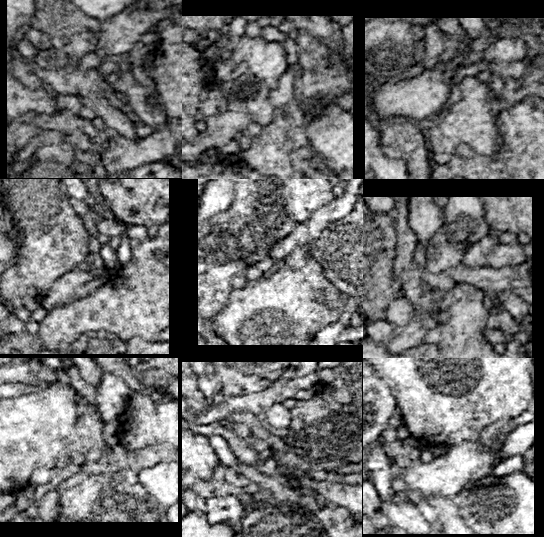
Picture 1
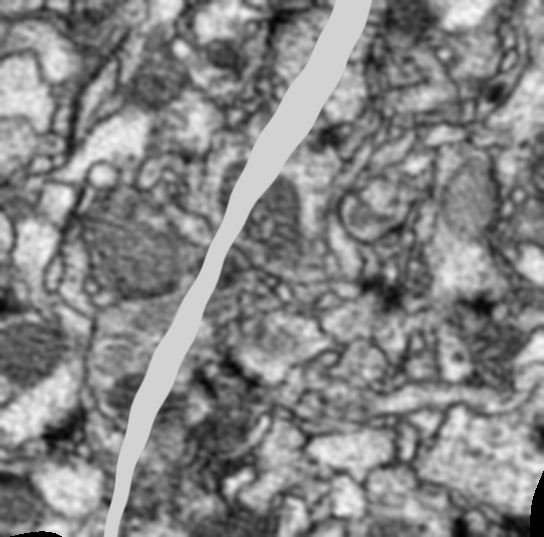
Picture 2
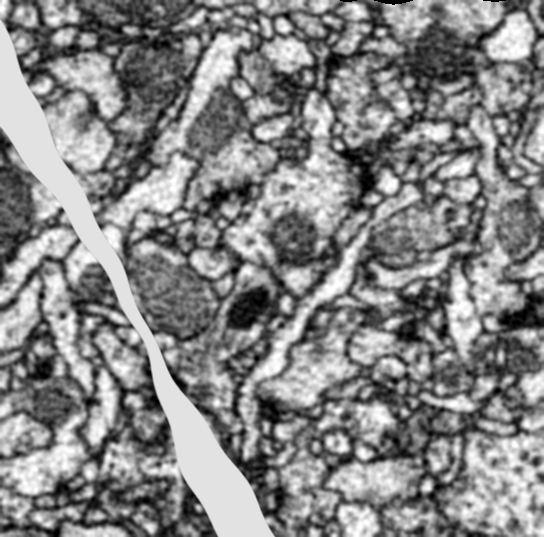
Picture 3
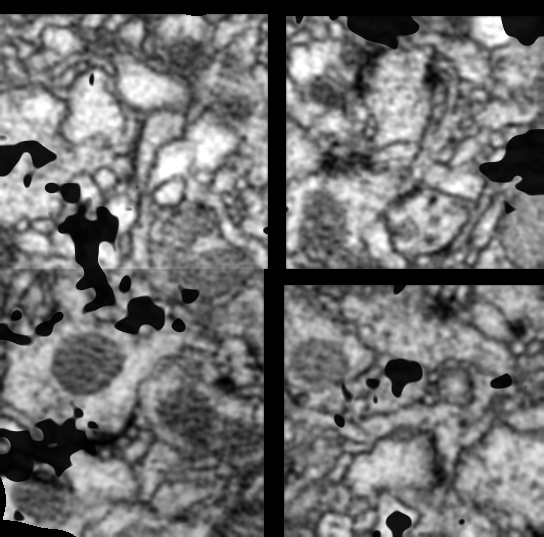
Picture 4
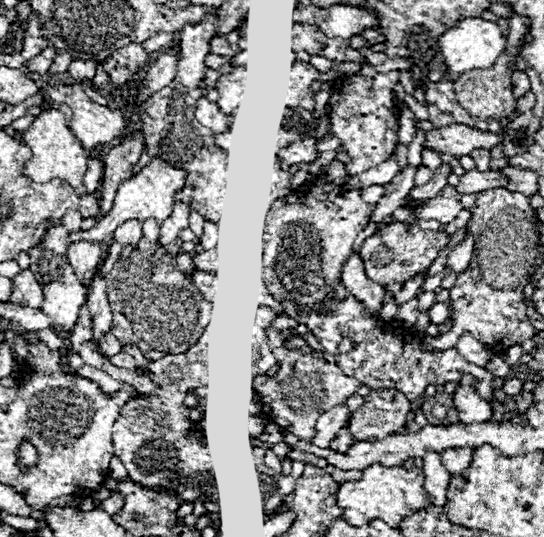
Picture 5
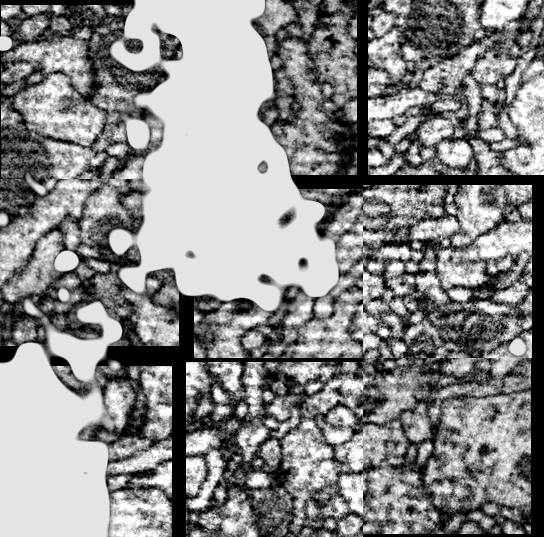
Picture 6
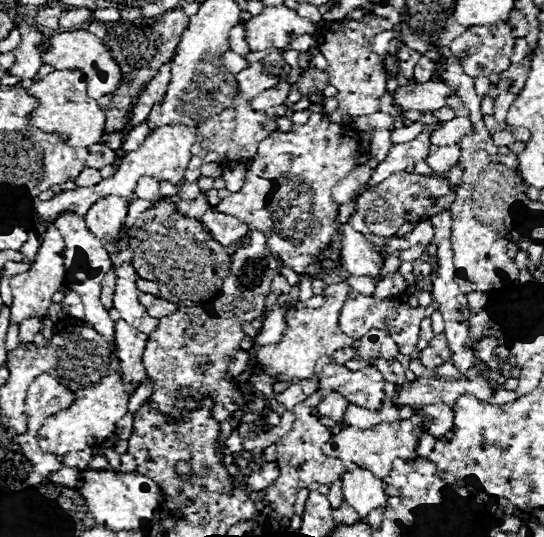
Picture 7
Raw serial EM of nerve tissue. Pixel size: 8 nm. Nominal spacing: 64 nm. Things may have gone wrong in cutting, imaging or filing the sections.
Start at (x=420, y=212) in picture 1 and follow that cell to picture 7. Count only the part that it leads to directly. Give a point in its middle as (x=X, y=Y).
(x=106, y=220)

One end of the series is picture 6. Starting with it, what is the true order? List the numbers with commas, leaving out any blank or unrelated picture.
6, 3, 7, 2, 5, 4, 1

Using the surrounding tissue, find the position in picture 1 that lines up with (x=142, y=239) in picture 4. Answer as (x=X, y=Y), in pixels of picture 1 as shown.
(x=403, y=245)

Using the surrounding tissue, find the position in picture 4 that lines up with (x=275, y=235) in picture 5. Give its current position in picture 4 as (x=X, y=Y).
(x=297, y=204)

